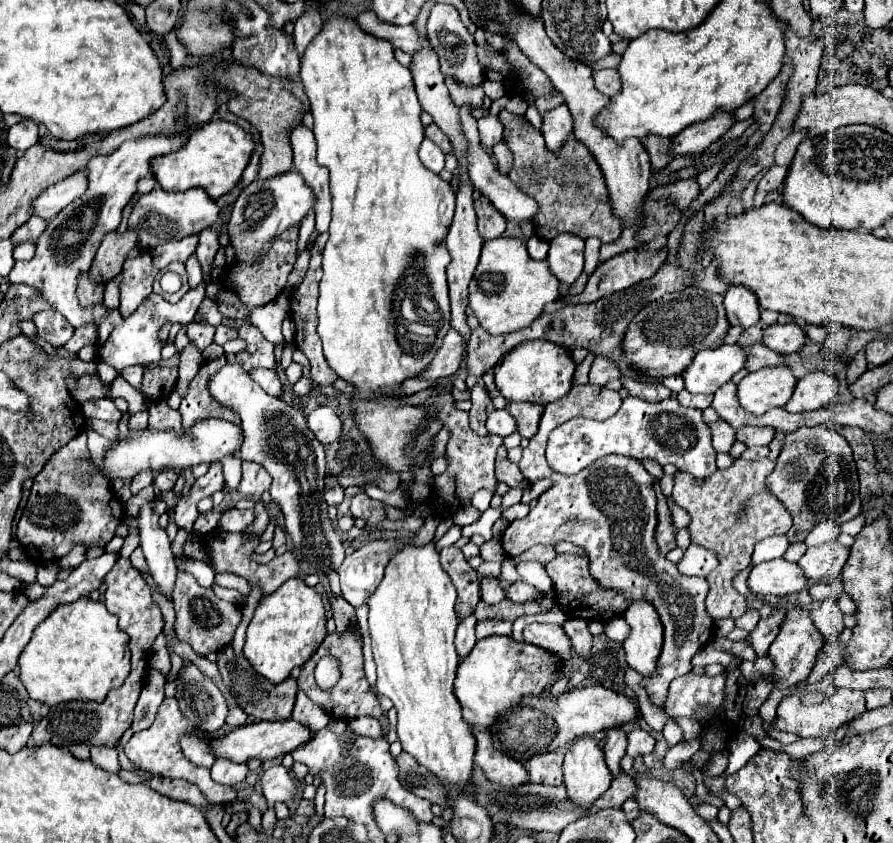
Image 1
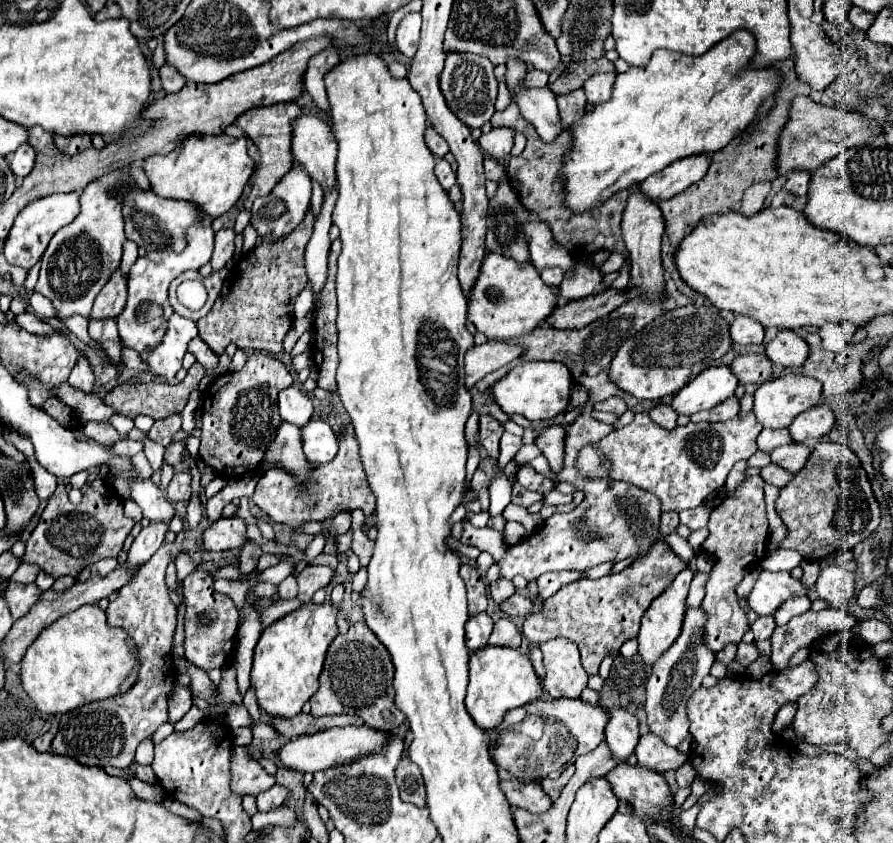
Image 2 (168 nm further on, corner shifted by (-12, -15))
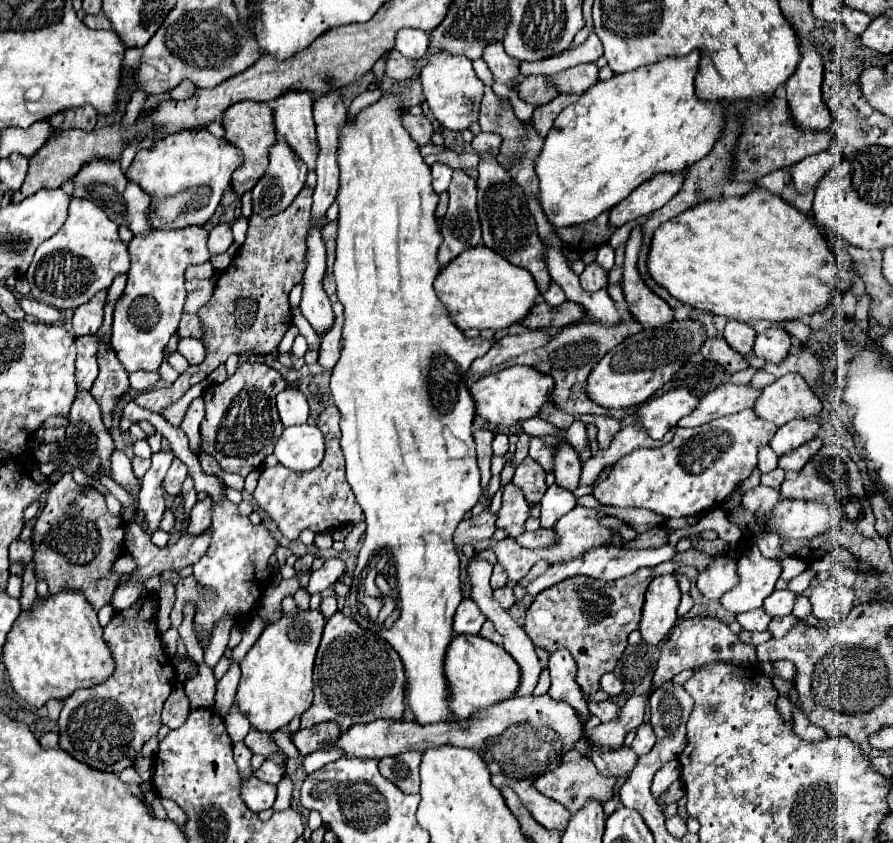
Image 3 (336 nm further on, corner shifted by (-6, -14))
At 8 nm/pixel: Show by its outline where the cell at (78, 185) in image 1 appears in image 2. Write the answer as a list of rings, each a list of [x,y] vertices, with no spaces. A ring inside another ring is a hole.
[[[57,193],[57,195],[49,195],[49,197],[43,197],[43,199],[37,199],[33,203],[29,203],[15,219],[13,227],[11,227],[11,233],[5,241],[5,247],[3,247],[3,255],[7,259],[7,263],[11,265],[19,265],[19,267],[33,267],[43,251],[47,249],[49,245],[49,239],[65,225],[69,225],[77,215],[79,215],[81,207],[79,207],[79,195],[77,193]]]

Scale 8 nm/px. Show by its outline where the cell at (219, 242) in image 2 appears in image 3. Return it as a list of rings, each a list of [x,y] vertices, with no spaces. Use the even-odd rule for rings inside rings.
[[[217,224],[211,232],[209,232],[209,252],[211,254],[221,254],[225,252],[233,242],[233,234],[231,234],[231,226],[229,224]]]

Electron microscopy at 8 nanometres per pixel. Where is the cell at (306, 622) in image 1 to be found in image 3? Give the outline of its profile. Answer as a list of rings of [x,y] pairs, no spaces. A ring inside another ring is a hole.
[[[305,610],[293,616],[283,616],[279,622],[267,626],[259,640],[253,644],[253,648],[247,652],[241,662],[243,668],[235,704],[239,712],[251,722],[251,730],[281,730],[293,718],[299,718],[311,708],[311,672],[323,628],[325,618],[319,610]]]

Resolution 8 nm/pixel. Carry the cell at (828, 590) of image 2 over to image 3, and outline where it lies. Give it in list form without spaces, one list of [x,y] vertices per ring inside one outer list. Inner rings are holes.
[[[827,578],[811,590],[809,600],[813,604],[815,618],[827,622],[839,622],[849,616],[855,604],[855,594],[851,588],[839,586],[833,578]]]

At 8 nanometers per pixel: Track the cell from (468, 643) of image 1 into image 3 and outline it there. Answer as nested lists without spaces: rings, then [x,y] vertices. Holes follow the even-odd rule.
[[[463,598],[453,616],[453,630],[455,634],[479,634],[485,620],[487,618],[481,614],[477,604],[471,598]]]

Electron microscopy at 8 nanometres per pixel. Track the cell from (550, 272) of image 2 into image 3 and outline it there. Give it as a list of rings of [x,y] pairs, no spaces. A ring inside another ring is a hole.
[[[551,282],[551,288],[543,294],[543,300],[547,304],[551,304],[551,306],[559,306],[559,304],[565,302],[565,294],[563,294],[563,290],[555,282]]]

